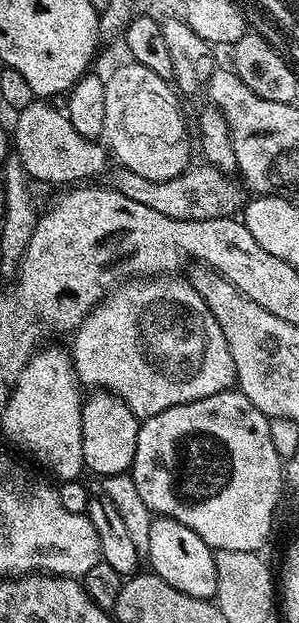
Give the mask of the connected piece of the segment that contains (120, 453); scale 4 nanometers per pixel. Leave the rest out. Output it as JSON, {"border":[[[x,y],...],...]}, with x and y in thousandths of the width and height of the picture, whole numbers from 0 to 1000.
{"border":[[[314,628],[274,647],[278,743],[291,754],[351,769],[435,759],[448,750],[468,671],[385,631]]]}

